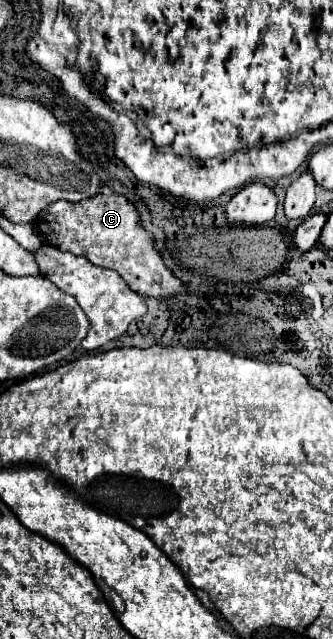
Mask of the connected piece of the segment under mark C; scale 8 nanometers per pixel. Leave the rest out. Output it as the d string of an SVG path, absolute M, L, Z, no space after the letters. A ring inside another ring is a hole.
M94 195L92 199L68 203L50 203L34 221L36 233L42 241L52 243L60 251L86 257L90 263L106 269L114 269L128 283L128 287L140 295L160 297L182 291L182 283L166 269L158 251L152 245L152 235L138 223L138 213L130 201L122 195Z

